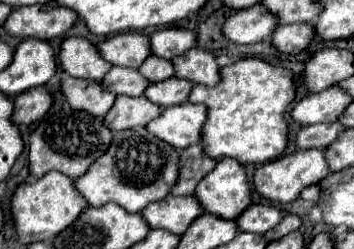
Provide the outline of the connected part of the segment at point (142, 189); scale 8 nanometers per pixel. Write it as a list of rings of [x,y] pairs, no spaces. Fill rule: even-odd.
[[[140,126],[140,128],[116,132],[108,152],[100,160],[96,160],[82,178],[76,180],[76,190],[90,202],[90,206],[104,206],[106,202],[116,202],[122,208],[126,208],[128,212],[138,214],[144,210],[144,206],[164,200],[170,194],[168,188],[172,188],[172,184],[176,184],[178,174],[180,174],[180,152],[174,146],[160,140],[158,136],[150,134],[144,126]]]

